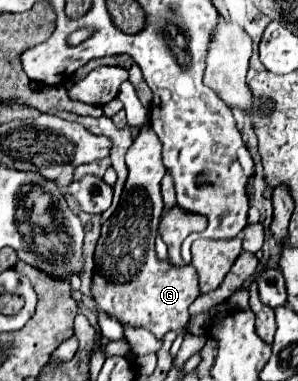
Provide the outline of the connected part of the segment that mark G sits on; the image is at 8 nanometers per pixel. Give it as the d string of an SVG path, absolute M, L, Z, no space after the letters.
M150 127L140 129L140 135L134 139L132 147L126 153L126 165L128 165L128 179L124 185L120 205L112 213L112 217L108 221L104 221L102 235L96 245L94 275L92 275L90 291L92 291L92 297L100 311L118 319L124 327L142 327L142 329L148 329L150 333L154 333L158 339L162 339L168 331L180 331L190 321L188 307L200 295L198 273L192 265L176 267L168 259L160 261L156 257L154 241L156 241L158 221L160 221L160 215L164 209L162 195L160 195L160 181L166 173L166 167L162 163L162 143L158 141L158 135Z

